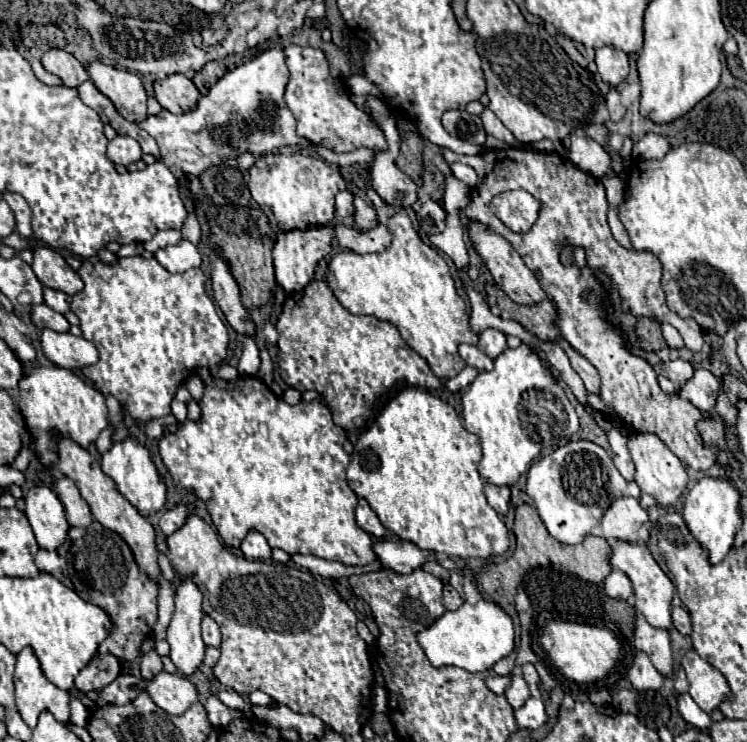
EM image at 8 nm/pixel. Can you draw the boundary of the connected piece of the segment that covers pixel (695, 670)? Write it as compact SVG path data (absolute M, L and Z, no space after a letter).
M689 650L683 656L681 666L689 680L691 698L705 712L713 712L715 708L719 708L723 704L723 698L731 694L731 688L727 686L727 680L723 678L723 674L719 674L719 670L715 670L707 660L699 658L695 650Z

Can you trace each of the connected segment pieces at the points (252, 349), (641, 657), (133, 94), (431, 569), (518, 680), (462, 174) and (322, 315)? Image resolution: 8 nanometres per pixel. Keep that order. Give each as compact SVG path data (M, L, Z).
M245 338L243 342L243 356L239 358L237 366L241 376L255 376L259 370L259 350L253 338Z
M637 652L635 662L629 670L629 680L637 690L659 690L663 684L663 676L655 670L647 654Z
M99 60L89 62L87 72L97 90L113 102L125 120L139 122L147 116L147 94L137 74L117 70Z
M435 560L425 562L425 564L423 564L423 570L425 570L425 572L429 572L429 574L435 574L435 576L441 576L445 582L449 580L449 572L447 572L439 562L435 562Z
M519 672L511 674L511 682L505 690L505 698L509 700L509 704L513 708L521 708L525 704L525 700L529 698L529 688L527 688L527 682L523 680L523 676Z
M455 162L455 164L451 164L451 172L453 172L455 178L465 182L467 186L475 186L477 184L477 172L471 166L467 166L467 164Z
M311 280L301 292L293 292L285 304L283 312L277 320L279 330L279 372L281 378L299 392L317 390L329 402L333 412L335 424L349 432L359 432L371 418L373 406L379 406L385 398L385 392L393 392L395 388L405 382L407 386L417 386L421 390L439 390L441 384L433 384L433 372L427 362L407 346L401 338L399 330L385 320L377 320L375 316L355 316L347 312L337 298L333 296L331 288L323 280Z

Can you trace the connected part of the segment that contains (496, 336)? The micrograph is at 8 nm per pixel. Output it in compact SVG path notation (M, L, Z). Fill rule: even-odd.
M485 330L479 334L479 344L477 348L487 354L491 360L495 360L499 354L503 354L503 350L507 348L505 344L505 334L499 332L499 330Z

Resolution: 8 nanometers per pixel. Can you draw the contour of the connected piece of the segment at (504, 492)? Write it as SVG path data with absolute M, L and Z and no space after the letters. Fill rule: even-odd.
M485 484L485 496L489 506L499 514L505 516L509 510L509 488L507 486L495 486L495 484Z

